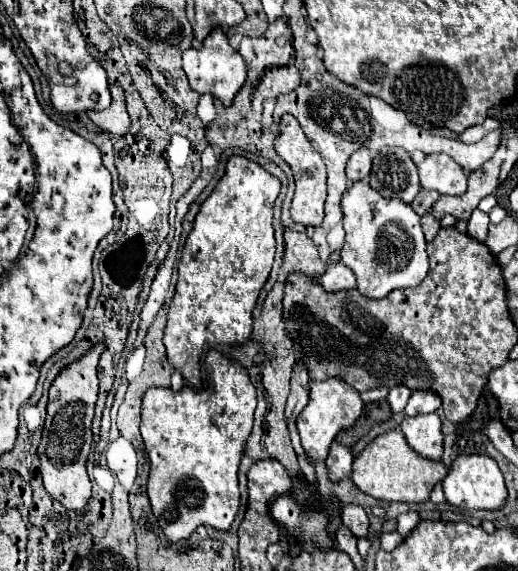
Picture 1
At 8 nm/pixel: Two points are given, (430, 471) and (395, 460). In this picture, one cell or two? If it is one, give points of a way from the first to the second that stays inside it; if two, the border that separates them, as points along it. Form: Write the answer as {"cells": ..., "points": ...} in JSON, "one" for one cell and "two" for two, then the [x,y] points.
{"cells":"one","points":[[412,472]]}

